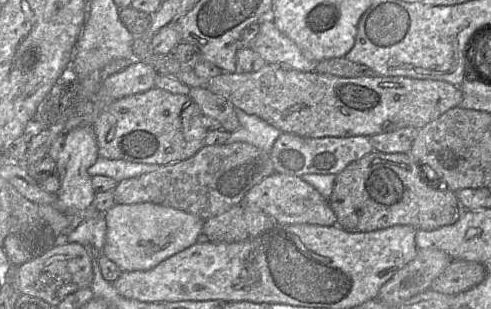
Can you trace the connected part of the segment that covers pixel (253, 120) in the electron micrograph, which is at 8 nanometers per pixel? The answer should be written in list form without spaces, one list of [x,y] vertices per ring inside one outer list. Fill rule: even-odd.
[[[235,108],[240,126],[230,134],[228,143],[245,142],[270,154],[275,141],[282,131],[267,123],[256,115],[250,115]]]

